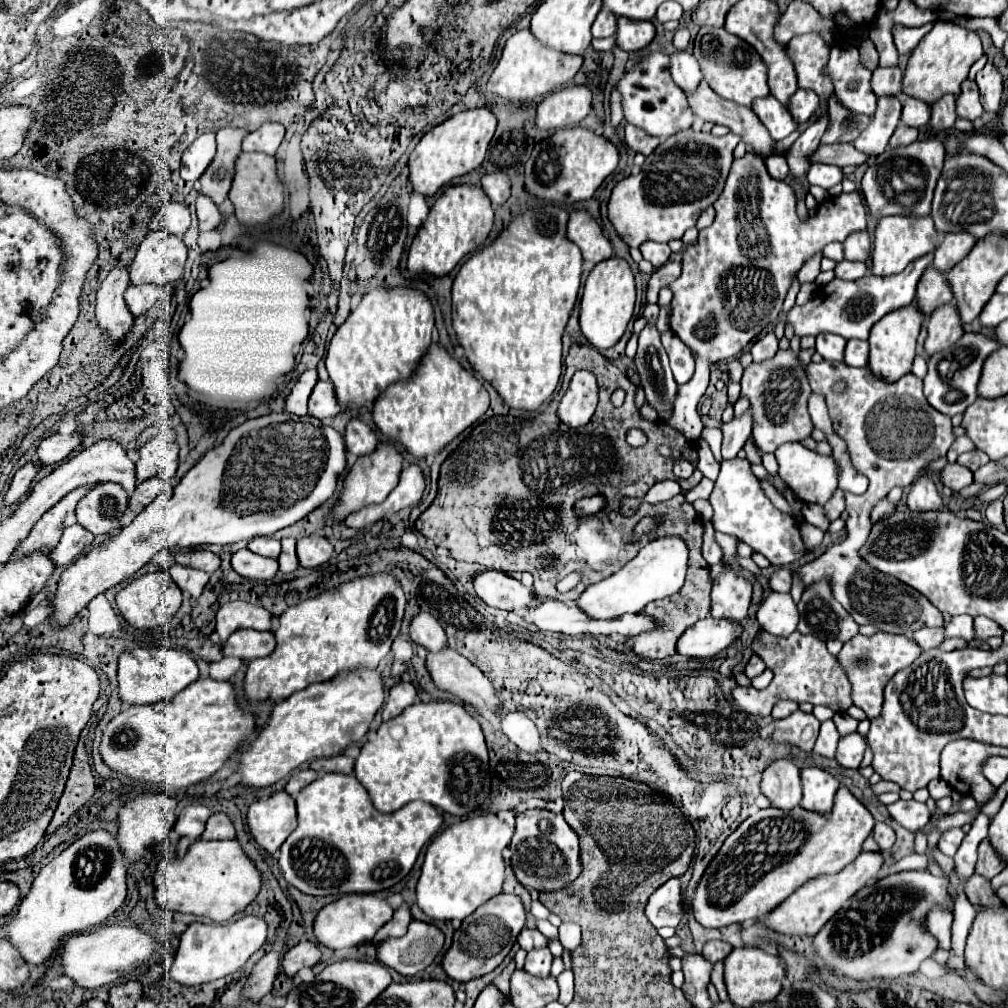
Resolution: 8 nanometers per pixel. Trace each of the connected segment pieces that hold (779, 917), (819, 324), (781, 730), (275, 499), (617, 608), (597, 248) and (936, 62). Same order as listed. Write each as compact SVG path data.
M860 853L842 871L832 875L818 875L806 881L804 887L798 887L788 899L784 899L784 903L780 903L778 907L774 907L774 911L770 911L770 917L764 919L764 927L782 935L816 935L824 927L824 923L838 913L844 901L848 901L862 887L868 885L868 881L876 875L880 867L882 867L880 853Z
M928 253L922 259L916 259L906 267L906 271L898 275L866 275L858 281L842 281L834 279L828 285L824 285L806 305L802 307L792 307L792 311L786 315L786 323L794 327L796 337L806 337L806 335L820 335L820 333L834 333L844 339L868 339L870 329L874 327L876 321L880 321L886 313L904 307L914 301L916 297L916 285L918 279L922 277L924 269L932 263L934 255Z
M798 709L786 719L772 721L770 729L772 729L770 737L774 743L792 745L792 747L798 747L798 749L810 753L816 743L816 737L818 737L820 721L812 713L802 713Z
M270 413L258 419L248 419L246 423L232 429L226 439L210 449L202 461L198 461L174 487L172 497L156 507L152 501L134 521L124 527L118 535L104 539L92 551L82 555L62 573L58 589L52 597L54 601L54 623L68 623L84 609L96 595L122 583L138 569L142 569L150 557L162 549L190 551L204 545L230 545L238 541L250 541L254 537L272 537L276 531L300 521L312 509L322 505L332 497L336 489L336 479L346 467L344 441L338 431L324 425L314 417L296 417L290 413Z
M662 537L650 541L640 553L612 577L586 587L586 591L574 601L590 619L614 619L624 613L640 613L646 603L670 597L680 591L686 575L688 549L680 537Z
M576 211L568 221L568 239L576 243L582 251L584 261L600 263L612 257L612 245L604 237L600 225L586 211Z
M936 21L932 31L924 35L924 39L918 43L918 47L912 51L908 59L908 67L902 79L902 91L906 95L926 101L928 105L946 93L958 95L960 83L968 77L970 67L980 57L982 57L982 43L976 31L970 31L952 21Z

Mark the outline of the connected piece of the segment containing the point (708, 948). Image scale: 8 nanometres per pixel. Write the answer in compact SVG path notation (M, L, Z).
M708 941L708 943L704 945L702 955L704 955L710 963L718 963L718 961L724 961L724 959L730 955L732 949L734 949L734 947L732 947L730 943L724 943L724 941Z

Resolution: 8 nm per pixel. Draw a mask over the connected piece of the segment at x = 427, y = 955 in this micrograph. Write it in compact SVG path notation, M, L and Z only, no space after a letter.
M412 921L408 933L398 939L386 939L378 945L378 959L400 975L422 973L444 945L444 933L422 921Z

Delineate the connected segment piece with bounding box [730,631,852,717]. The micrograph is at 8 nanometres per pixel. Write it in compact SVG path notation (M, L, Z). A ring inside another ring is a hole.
M794 631L788 639L774 637L768 633L762 633L760 639L752 643L752 649L764 657L764 663L770 671L774 671L772 683L758 691L754 687L736 687L730 693L730 703L754 717L768 717L774 703L780 699L790 699L796 703L812 703L812 705L824 705L832 711L846 711L852 705L850 699L850 683L846 679L846 673L842 671L842 665L834 655L828 653L826 643L816 639L814 635L798 635Z

